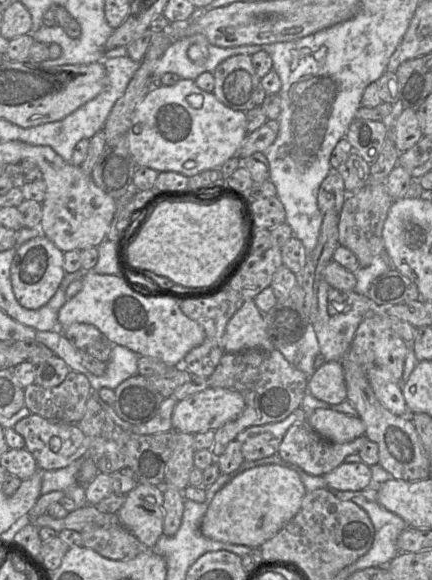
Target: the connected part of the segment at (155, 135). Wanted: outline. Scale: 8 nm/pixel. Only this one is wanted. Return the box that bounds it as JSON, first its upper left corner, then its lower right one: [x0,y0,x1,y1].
[126,79,247,178]

